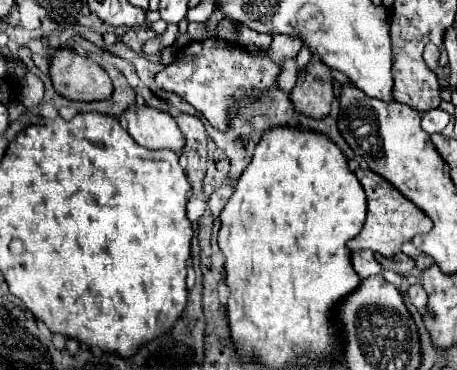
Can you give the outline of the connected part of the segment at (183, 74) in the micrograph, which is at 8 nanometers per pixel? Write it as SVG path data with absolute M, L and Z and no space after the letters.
M206 38L184 46L174 58L174 62L156 74L156 84L168 92L184 96L196 110L206 116L206 120L214 128L224 132L228 128L228 108L242 94L254 96L256 92L270 90L278 76L280 66L276 66L276 62L272 62L264 50L252 54L244 46L220 38Z

